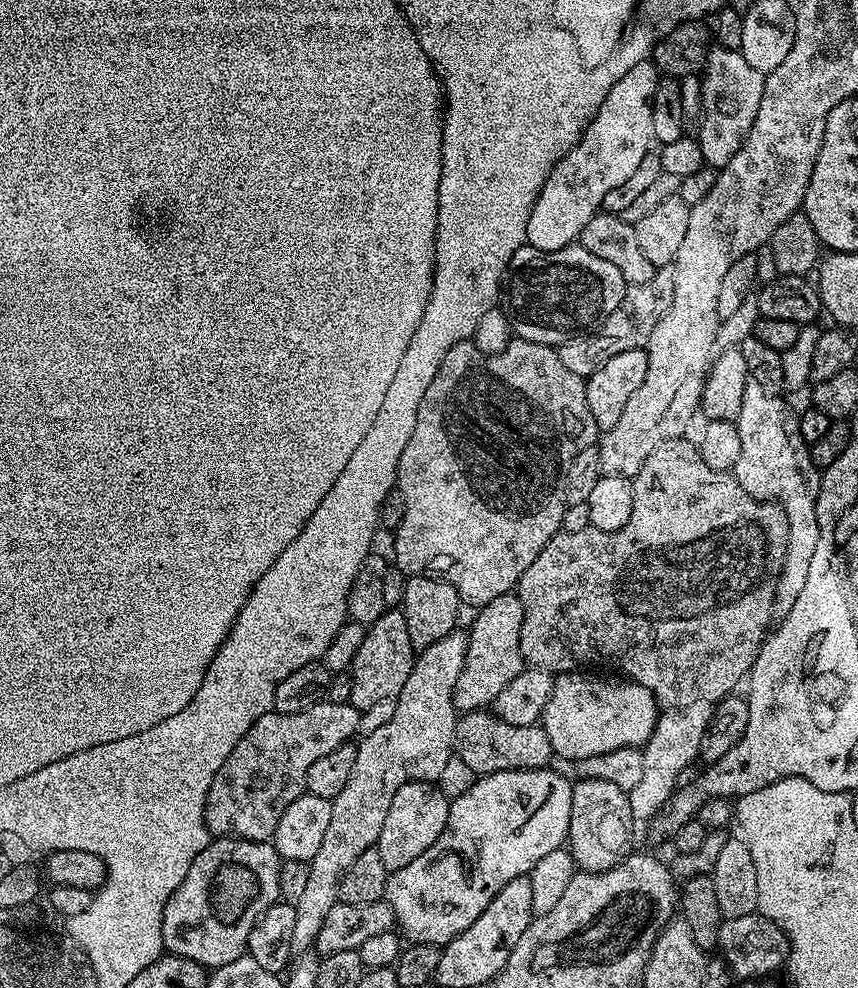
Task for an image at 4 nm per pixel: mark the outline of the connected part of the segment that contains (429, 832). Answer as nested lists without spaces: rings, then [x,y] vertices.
[[[411,780],[400,787],[398,794],[394,794],[375,846],[378,858],[382,858],[382,866],[386,866],[390,874],[402,870],[402,866],[410,866],[414,858],[426,854],[426,850],[438,842],[438,834],[442,834],[446,826],[449,803],[449,796],[442,794],[439,786],[422,780]]]

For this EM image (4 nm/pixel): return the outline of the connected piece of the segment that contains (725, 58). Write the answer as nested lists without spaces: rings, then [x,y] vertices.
[[[713,47],[702,69],[702,102],[704,113],[700,116],[700,135],[702,158],[705,165],[721,169],[738,154],[744,139],[752,129],[758,114],[758,102],[762,102],[765,73],[754,70],[750,62],[735,48]]]

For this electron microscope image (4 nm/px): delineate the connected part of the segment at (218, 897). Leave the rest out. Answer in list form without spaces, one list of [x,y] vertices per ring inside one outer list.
[[[235,838],[213,839],[206,846],[206,850],[202,850],[202,854],[194,858],[190,870],[186,870],[186,878],[182,878],[182,886],[178,886],[176,893],[166,902],[166,910],[162,914],[162,938],[165,949],[171,955],[185,956],[203,964],[208,970],[226,966],[226,962],[234,962],[234,958],[245,955],[248,951],[250,930],[254,930],[263,912],[280,900],[280,862],[280,856],[270,842]]]

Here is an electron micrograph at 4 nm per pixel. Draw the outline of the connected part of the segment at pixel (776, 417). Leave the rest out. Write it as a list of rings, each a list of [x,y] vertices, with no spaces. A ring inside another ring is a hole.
[[[748,379],[742,394],[742,410],[734,421],[742,442],[742,454],[738,454],[734,469],[738,486],[756,500],[780,504],[788,519],[786,554],[772,607],[772,615],[776,618],[790,614],[790,606],[794,606],[798,594],[802,594],[802,586],[806,586],[806,578],[810,575],[814,546],[818,546],[816,503],[822,475],[812,461],[811,447],[802,438],[797,409],[792,409],[784,399],[783,395],[766,394],[758,382]]]

